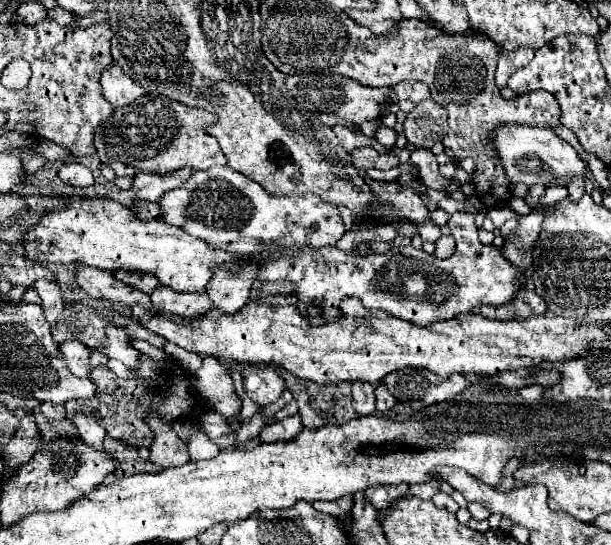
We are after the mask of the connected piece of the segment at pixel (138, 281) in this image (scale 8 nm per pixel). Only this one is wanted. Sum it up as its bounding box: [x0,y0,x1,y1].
[115,269,157,293]

